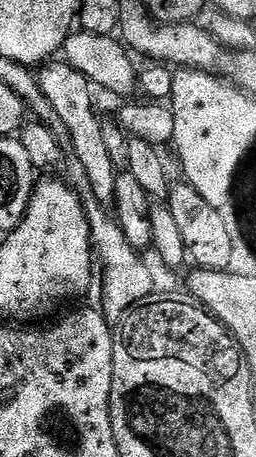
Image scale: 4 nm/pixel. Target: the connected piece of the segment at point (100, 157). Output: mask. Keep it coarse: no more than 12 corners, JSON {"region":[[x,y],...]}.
{"region":[[73,65],[38,69],[97,200],[114,205],[119,172],[93,85]]}

